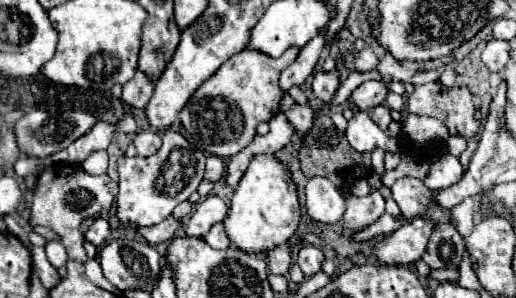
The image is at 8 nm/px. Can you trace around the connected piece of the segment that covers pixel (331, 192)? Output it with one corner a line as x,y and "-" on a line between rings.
314,176
306,184
306,210
316,222
334,224
344,214
344,198
328,178

